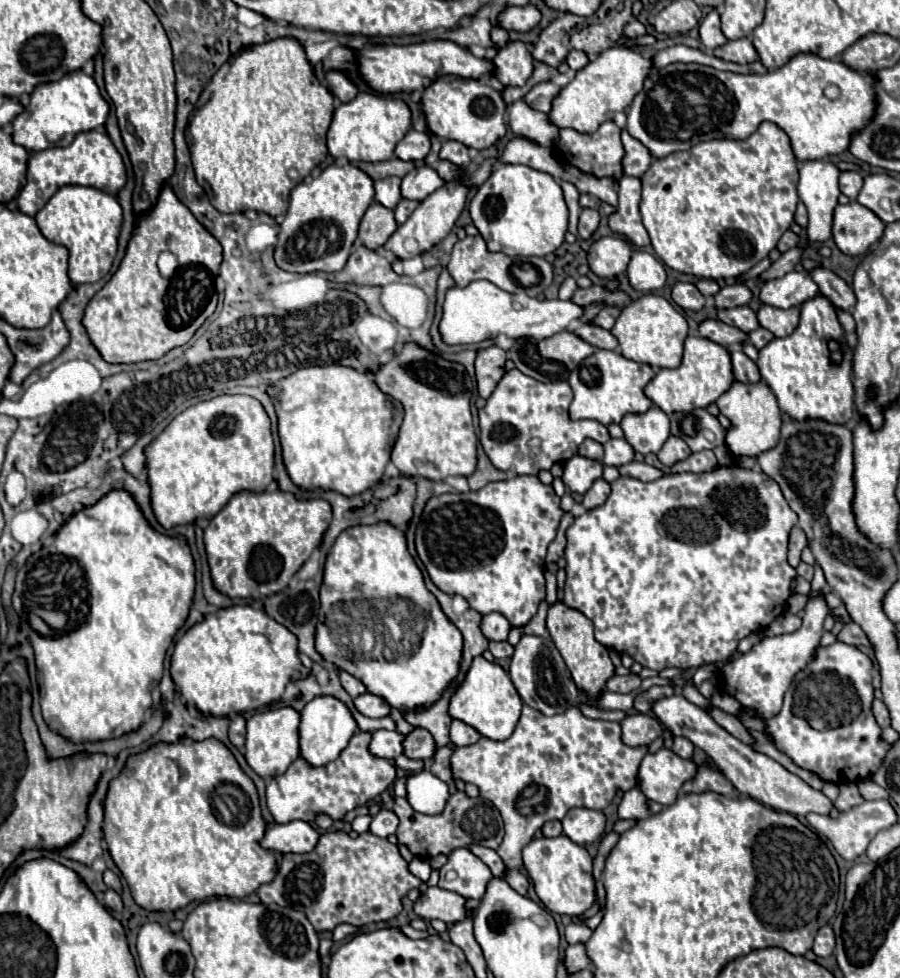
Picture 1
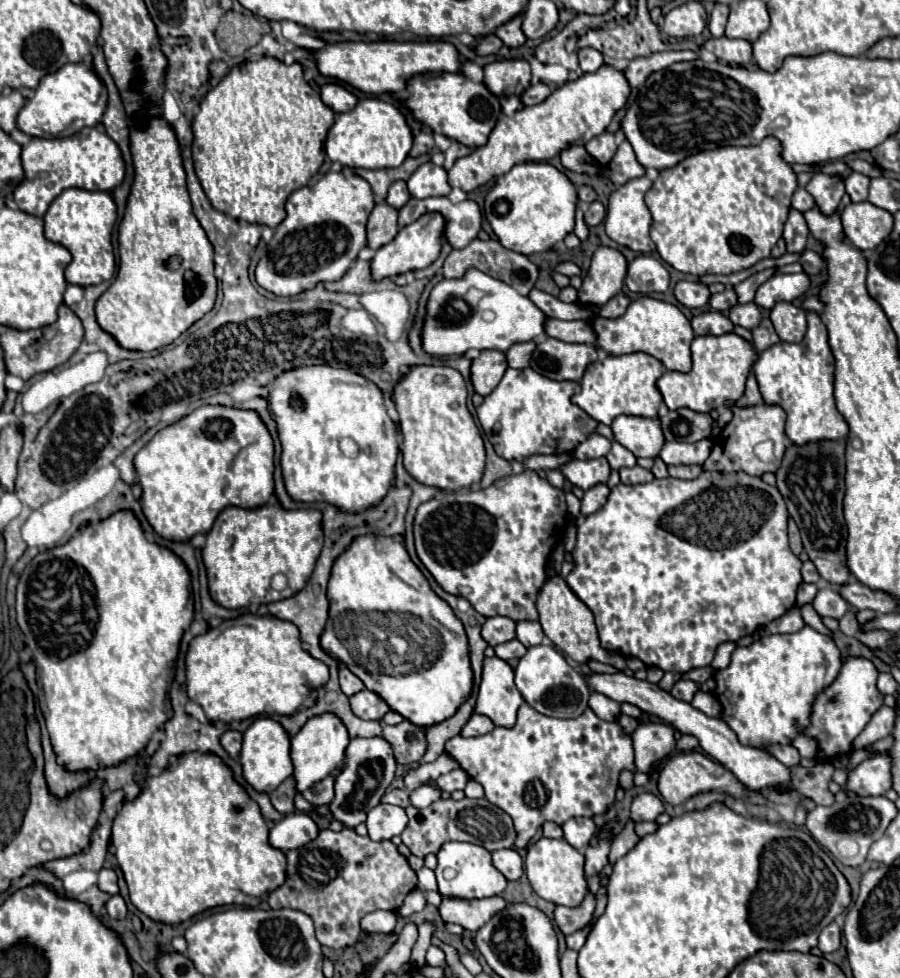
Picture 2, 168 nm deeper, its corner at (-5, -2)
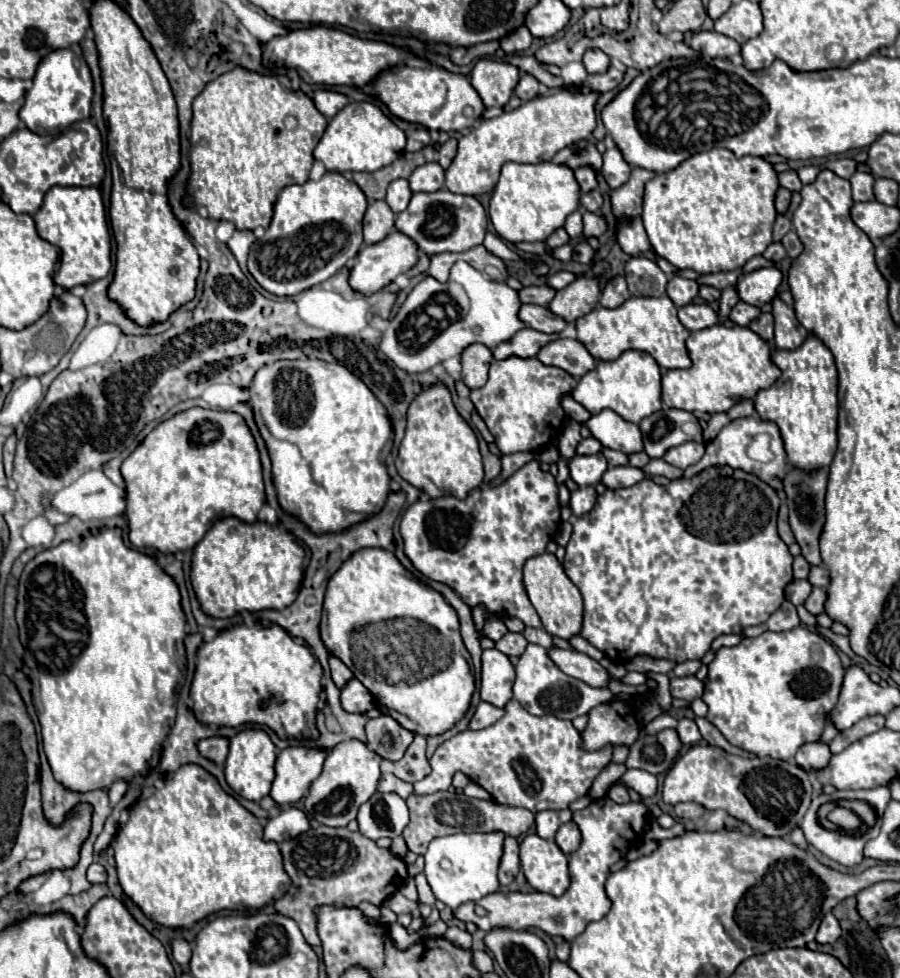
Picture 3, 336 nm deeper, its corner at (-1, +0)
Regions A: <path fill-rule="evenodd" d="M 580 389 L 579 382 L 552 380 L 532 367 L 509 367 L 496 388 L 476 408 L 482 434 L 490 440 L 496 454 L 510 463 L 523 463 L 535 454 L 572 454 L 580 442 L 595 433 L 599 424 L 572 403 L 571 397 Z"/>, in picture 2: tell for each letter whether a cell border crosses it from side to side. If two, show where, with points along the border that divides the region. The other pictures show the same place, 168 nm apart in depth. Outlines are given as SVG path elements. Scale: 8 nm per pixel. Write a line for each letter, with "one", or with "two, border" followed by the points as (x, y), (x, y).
A: one

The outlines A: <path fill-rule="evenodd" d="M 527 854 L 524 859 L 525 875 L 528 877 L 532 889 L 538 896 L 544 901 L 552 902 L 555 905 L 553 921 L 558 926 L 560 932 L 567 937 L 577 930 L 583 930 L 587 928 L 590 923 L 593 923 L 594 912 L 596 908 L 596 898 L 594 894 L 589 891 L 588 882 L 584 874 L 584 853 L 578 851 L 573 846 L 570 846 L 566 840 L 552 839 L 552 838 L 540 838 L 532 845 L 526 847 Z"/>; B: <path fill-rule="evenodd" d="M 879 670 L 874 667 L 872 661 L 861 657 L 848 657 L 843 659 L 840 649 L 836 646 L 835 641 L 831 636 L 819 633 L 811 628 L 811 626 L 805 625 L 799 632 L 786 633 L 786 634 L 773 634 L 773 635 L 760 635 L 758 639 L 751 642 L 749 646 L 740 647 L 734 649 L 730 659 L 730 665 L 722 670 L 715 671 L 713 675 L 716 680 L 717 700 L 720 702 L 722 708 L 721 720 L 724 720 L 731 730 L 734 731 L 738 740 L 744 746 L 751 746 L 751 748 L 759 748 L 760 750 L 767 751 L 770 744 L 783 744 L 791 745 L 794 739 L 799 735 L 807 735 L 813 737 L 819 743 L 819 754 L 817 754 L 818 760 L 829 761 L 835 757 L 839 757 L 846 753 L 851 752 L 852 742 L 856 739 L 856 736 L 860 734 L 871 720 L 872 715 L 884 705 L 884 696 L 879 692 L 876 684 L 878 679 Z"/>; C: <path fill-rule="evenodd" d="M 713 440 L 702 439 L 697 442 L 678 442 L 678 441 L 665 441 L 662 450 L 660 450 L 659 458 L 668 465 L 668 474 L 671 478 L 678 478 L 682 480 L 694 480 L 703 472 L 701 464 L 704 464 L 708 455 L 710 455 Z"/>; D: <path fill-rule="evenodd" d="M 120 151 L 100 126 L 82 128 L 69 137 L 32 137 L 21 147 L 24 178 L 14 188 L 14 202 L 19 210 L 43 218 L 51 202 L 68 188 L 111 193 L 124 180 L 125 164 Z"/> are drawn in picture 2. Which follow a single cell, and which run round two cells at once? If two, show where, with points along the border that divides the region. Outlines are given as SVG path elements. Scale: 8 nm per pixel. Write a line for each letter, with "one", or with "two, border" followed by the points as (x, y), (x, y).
A: two, border (588, 890), (578, 905), (555, 905)
B: two, border (843, 659), (836, 677), (811, 703), (810, 722), (802, 733)
C: two, border (668, 465), (684, 465), (700, 465)
D: one

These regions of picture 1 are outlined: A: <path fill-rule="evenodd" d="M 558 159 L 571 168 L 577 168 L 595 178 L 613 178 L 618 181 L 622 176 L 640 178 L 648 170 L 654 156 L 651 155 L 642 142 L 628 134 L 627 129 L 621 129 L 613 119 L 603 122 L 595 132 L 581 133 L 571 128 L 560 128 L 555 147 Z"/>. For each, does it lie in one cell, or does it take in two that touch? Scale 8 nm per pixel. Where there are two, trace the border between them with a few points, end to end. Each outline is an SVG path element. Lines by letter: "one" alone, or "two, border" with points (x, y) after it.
A: two, border (622, 130), (620, 132), (620, 140), (623, 147), (621, 162), (624, 174)

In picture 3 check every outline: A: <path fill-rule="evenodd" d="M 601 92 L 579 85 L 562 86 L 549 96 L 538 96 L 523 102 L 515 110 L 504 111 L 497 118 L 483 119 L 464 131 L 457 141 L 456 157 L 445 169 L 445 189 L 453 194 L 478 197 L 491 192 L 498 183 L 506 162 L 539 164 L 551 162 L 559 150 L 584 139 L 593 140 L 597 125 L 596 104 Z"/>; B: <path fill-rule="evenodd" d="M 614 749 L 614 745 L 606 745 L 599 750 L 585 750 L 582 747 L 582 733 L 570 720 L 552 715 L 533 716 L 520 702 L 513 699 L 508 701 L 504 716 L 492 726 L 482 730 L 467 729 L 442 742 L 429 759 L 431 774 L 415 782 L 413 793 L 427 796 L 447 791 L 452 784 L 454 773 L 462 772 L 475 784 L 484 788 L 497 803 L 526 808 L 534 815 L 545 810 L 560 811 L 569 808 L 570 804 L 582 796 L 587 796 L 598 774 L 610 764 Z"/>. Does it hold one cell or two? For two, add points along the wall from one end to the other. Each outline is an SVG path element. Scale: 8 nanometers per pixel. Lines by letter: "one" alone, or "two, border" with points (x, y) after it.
A: one
B: one

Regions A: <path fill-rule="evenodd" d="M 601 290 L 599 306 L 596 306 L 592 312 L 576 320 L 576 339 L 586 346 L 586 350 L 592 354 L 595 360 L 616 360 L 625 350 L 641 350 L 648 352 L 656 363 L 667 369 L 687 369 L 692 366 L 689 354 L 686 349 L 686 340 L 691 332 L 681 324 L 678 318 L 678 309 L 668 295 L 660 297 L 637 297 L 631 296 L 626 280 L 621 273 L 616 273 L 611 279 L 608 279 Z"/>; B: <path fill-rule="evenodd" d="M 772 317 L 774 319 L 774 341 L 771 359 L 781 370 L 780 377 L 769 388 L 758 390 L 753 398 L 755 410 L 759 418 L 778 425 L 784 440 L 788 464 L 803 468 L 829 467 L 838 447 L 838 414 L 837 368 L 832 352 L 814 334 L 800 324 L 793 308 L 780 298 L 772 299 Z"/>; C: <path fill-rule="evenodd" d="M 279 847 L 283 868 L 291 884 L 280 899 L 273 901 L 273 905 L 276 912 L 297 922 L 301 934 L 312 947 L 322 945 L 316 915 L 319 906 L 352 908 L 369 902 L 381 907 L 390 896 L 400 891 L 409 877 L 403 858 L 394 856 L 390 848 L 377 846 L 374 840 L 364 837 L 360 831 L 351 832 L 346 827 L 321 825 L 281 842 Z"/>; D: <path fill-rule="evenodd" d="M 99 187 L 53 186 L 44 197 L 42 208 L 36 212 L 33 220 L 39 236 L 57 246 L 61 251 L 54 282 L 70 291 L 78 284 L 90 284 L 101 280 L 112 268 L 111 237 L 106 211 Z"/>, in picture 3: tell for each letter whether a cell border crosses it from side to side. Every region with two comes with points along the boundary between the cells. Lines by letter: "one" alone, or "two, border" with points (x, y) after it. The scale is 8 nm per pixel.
A: two, border (631, 297), (628, 297), (616, 307), (609, 308), (599, 305)
B: two, border (809, 333), (802, 343), (793, 349), (772, 346)
C: one
D: one

